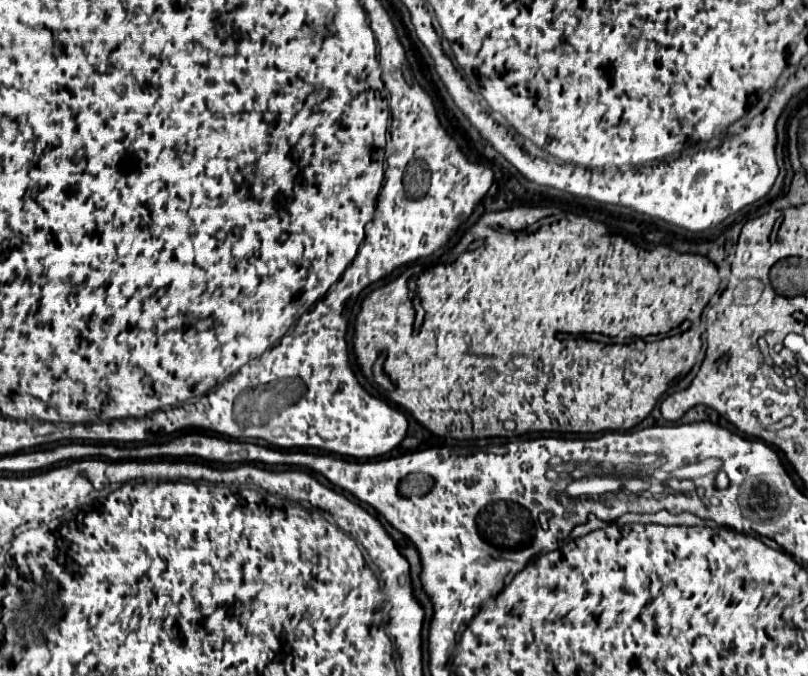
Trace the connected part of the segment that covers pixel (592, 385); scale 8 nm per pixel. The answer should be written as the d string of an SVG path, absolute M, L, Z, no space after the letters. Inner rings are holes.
M518 205L487 212L451 251L437 259L433 267L423 271L417 264L410 266L401 276L375 289L362 302L355 323L355 353L362 373L370 382L375 361L383 351L388 352L385 371L397 385L389 399L407 409L431 433L451 439L481 439L513 437L529 431L562 434L627 431L651 413L657 399L676 378L688 376L691 383L696 366L698 373L705 358L705 353L701 353L701 315L705 309L706 317L707 311L721 297L721 293L717 293L721 282L717 267L707 257L677 253L663 245L644 249L622 234L611 234L606 224L589 217L573 213L559 217L555 213L561 211L542 205ZM545 217L557 219L527 233L530 225ZM481 239L485 245L471 249L471 241ZM414 275L417 275L419 289L412 291L408 282ZM416 297L420 298L425 309L425 323L417 334L413 331L413 300ZM685 319L691 322L687 331L653 343L639 339L629 345L607 345L583 339L583 334L593 333L609 337L621 335L625 339L647 337L667 333L679 327ZM559 332L570 337L555 337ZM489 367L499 373L491 383L481 379L481 373ZM507 419L515 421L515 431L505 429Z

